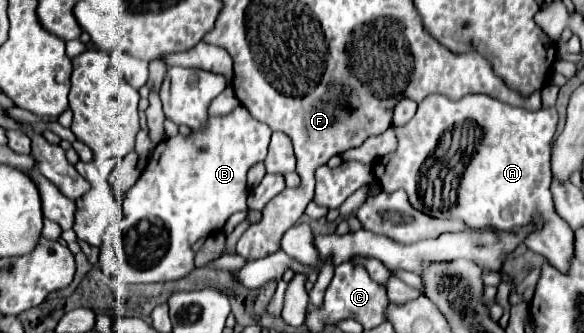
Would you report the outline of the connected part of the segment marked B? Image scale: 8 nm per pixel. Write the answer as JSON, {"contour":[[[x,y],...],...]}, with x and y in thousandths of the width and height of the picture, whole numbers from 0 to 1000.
{"contour":[[[406,318],[382,354],[358,354],[358,378],[351,378],[344,396],[330,396],[324,414],[300,408],[279,420],[259,456],[255,492],[241,535],[217,571],[211,655],[180,691],[166,805],[176,823],[193,829],[193,841],[214,853],[283,847],[320,829],[334,805],[330,733],[351,703],[375,697],[396,643],[423,631],[423,511],[454,480],[461,414],[461,378],[437,360],[420,318]]]}

